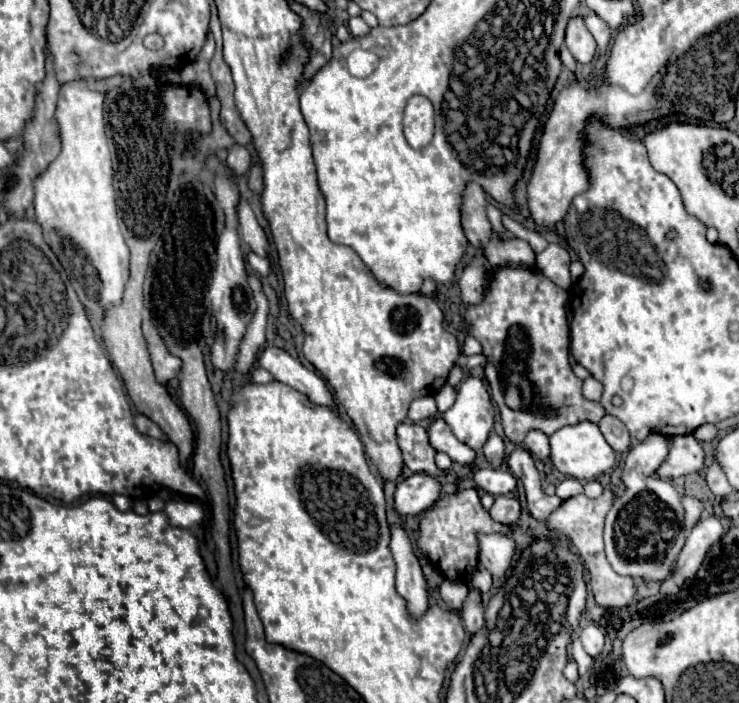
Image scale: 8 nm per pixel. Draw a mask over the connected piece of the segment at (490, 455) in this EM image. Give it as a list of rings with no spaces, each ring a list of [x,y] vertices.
[[[492,434],[492,436],[486,440],[486,444],[484,444],[482,452],[484,452],[486,460],[488,460],[494,468],[498,468],[498,466],[504,462],[504,458],[506,458],[504,442],[502,442],[502,438],[500,438],[500,436],[496,436],[496,434]]]

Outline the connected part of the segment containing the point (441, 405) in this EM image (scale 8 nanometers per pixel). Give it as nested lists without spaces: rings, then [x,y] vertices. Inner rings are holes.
[[[444,384],[438,392],[436,392],[436,402],[438,402],[438,412],[446,412],[454,400],[456,400],[456,388],[450,386],[450,384]]]

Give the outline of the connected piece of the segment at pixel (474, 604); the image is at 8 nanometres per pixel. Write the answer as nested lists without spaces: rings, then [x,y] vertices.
[[[472,588],[468,592],[468,598],[462,606],[462,624],[468,630],[470,636],[474,636],[478,630],[484,628],[484,608],[482,608],[482,594],[480,590]]]

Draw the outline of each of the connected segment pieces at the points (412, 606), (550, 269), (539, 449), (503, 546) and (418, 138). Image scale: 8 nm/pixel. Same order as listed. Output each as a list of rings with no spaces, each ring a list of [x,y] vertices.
[[[392,526],[390,550],[396,560],[396,590],[406,600],[408,614],[412,618],[420,618],[428,610],[426,580],[422,576],[418,554],[400,526]]]
[[[550,244],[542,254],[536,256],[536,268],[564,290],[572,286],[568,266],[570,266],[570,256],[558,244]]]
[[[530,430],[524,438],[524,448],[530,450],[532,456],[540,458],[540,460],[546,460],[550,456],[550,442],[548,442],[548,436],[540,430]]]
[[[488,534],[480,538],[480,564],[492,578],[504,578],[514,558],[514,540],[510,536]]]
[[[412,96],[404,112],[404,136],[410,146],[426,146],[434,136],[434,106],[426,96]]]

